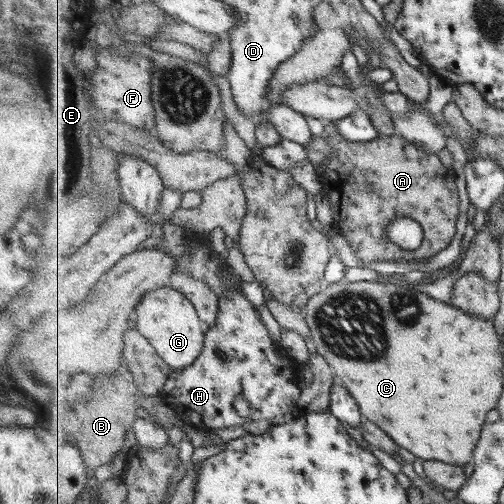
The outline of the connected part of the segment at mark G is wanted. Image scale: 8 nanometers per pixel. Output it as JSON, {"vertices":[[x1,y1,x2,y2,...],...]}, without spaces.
{"vertices":[[165,285,148,292,135,309,135,315,138,331,173,370,189,367,202,355,208,325,201,320,190,297,179,289]]}

